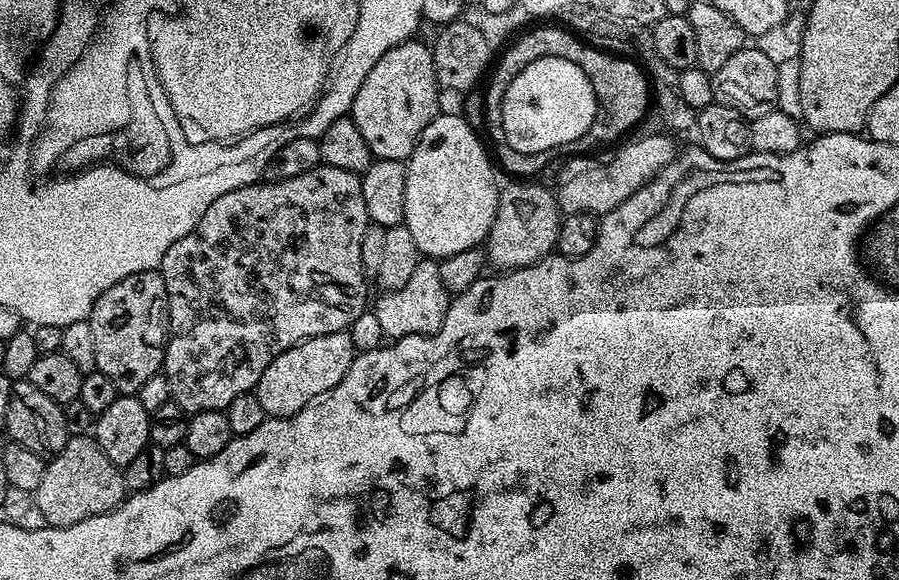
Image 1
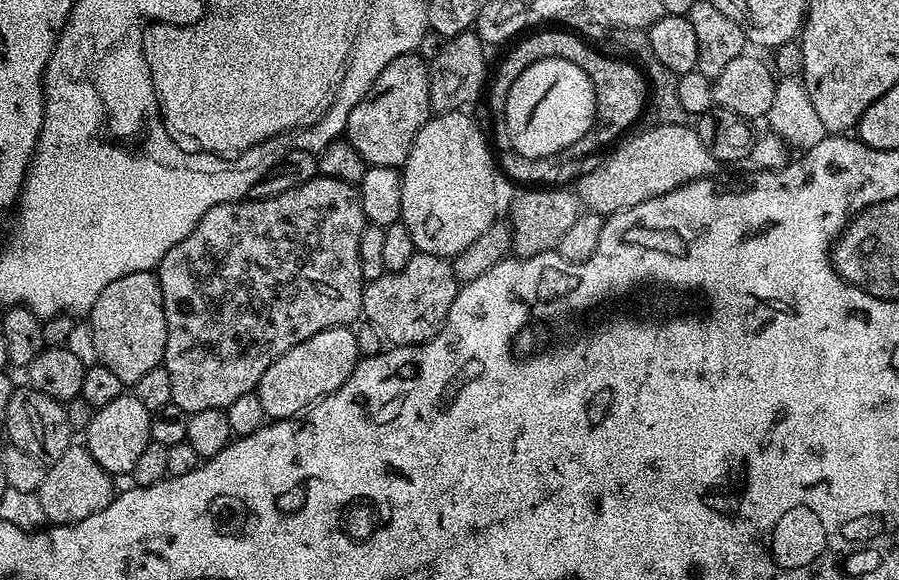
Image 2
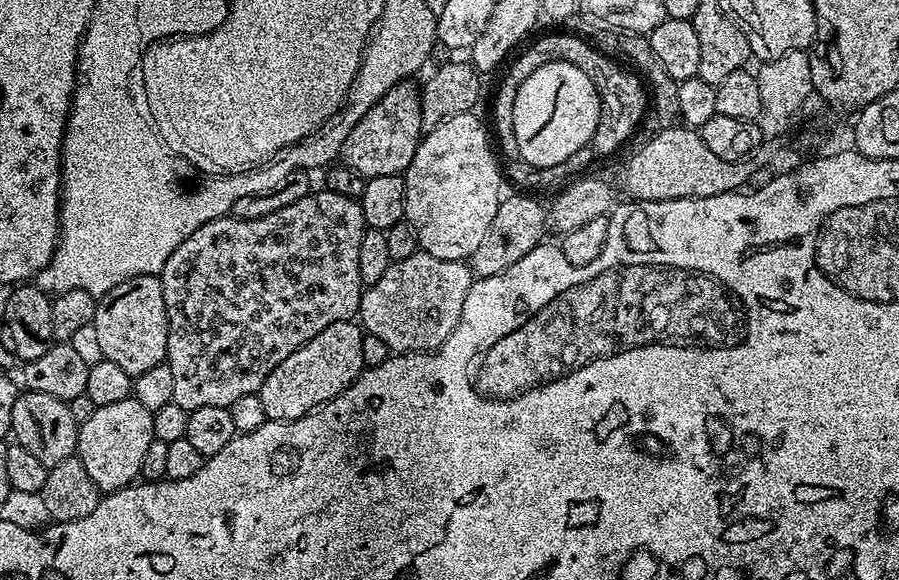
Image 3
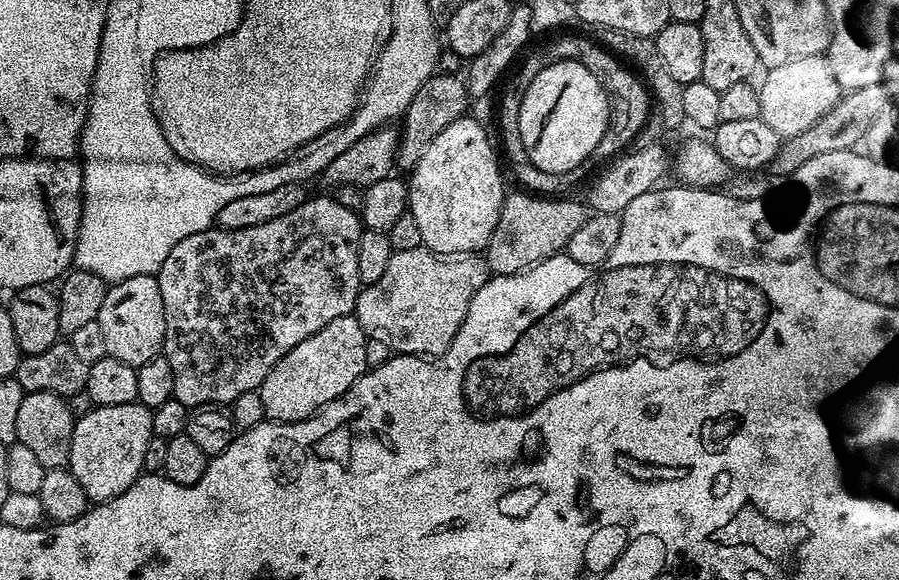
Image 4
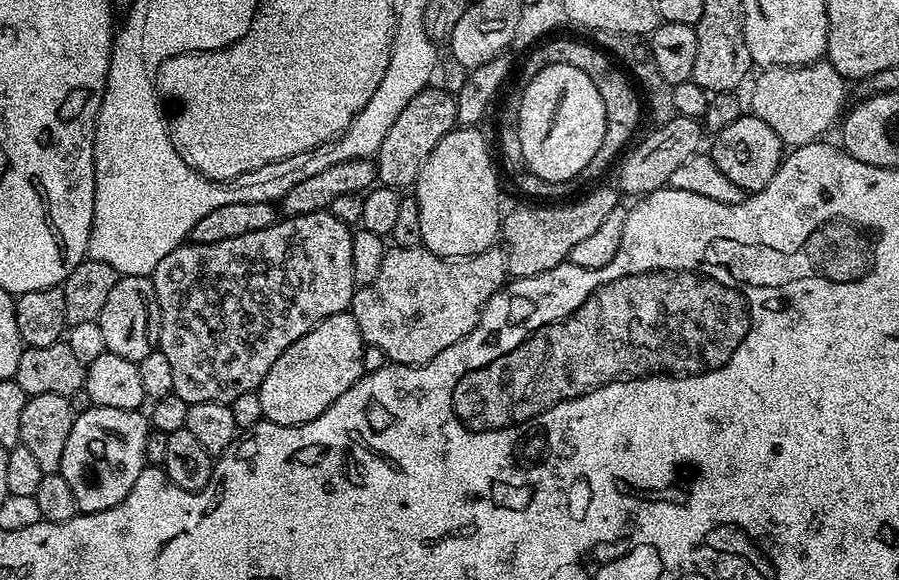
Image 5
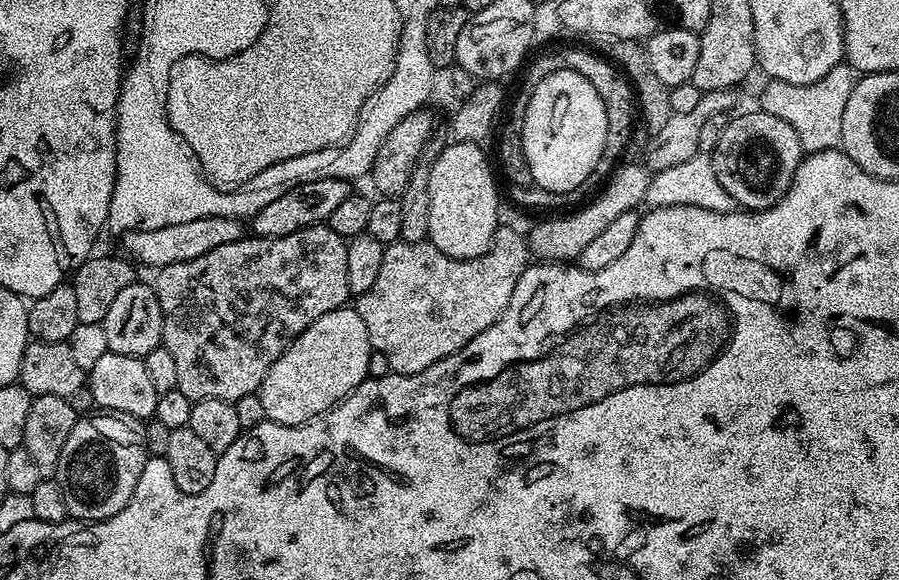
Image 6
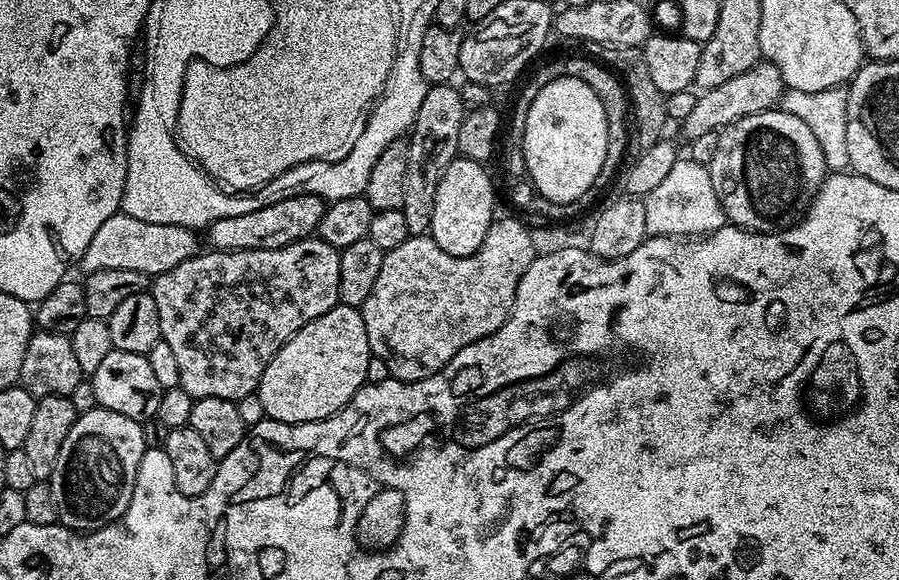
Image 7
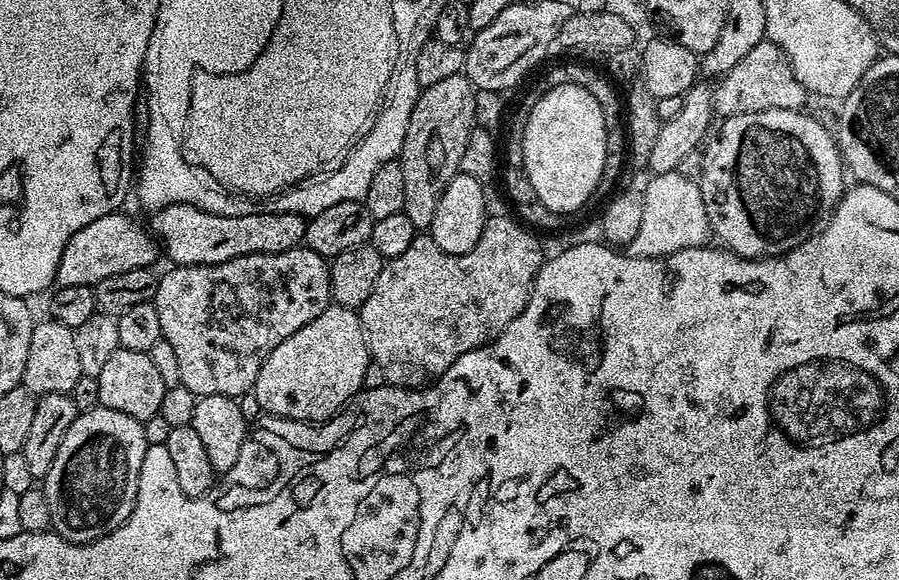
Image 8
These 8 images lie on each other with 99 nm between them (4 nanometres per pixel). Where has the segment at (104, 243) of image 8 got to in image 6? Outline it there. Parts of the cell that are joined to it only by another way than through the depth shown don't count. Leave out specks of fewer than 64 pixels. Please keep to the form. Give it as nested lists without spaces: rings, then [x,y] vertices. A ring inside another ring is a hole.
[[[211,216],[194,218],[194,222],[178,222],[178,226],[162,226],[149,232],[130,232],[123,237],[122,252],[137,265],[145,264],[151,270],[159,270],[174,262],[190,262],[194,258],[202,258],[202,254],[210,254],[210,250],[218,250],[218,246],[230,246],[230,242],[245,239],[246,228],[242,225],[240,220],[234,218]]]

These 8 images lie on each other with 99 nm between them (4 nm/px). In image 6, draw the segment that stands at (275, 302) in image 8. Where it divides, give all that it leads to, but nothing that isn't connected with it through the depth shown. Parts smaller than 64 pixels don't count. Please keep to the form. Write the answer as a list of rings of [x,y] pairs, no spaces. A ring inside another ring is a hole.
[[[327,223],[311,224],[308,228],[294,230],[294,234],[286,234],[282,238],[266,238],[265,236],[249,235],[238,242],[230,242],[230,246],[218,246],[218,250],[210,250],[210,254],[202,254],[202,258],[194,258],[190,262],[174,262],[170,266],[159,269],[155,273],[154,287],[158,306],[162,306],[162,322],[164,323],[164,338],[162,346],[170,350],[174,362],[178,365],[178,382],[176,383],[182,394],[193,402],[206,398],[218,398],[219,400],[231,400],[246,398],[251,392],[259,393],[260,383],[266,378],[270,366],[287,350],[294,338],[306,330],[322,314],[330,314],[330,310],[338,310],[349,303],[350,293],[346,282],[346,250],[348,240],[343,236],[334,234]]]

